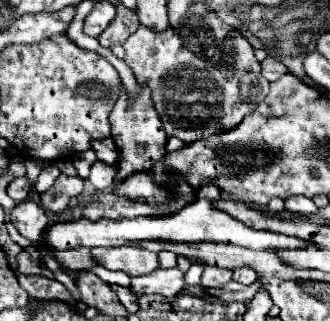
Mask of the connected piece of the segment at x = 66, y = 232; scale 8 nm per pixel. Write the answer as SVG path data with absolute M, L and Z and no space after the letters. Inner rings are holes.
M202 185L198 191L198 199L188 205L186 209L178 211L176 215L168 217L136 217L136 219L122 219L122 221L88 221L78 219L70 223L56 223L50 225L50 229L44 235L44 243L56 247L56 249L70 249L70 247L118 247L118 245L136 245L142 241L172 241L172 243L228 243L228 245L240 245L254 251L280 251L280 249L302 249L308 243L300 241L296 237L278 235L272 231L260 231L246 227L244 223L236 221L224 211L218 211L212 207L212 199L220 197L220 189L216 185Z

